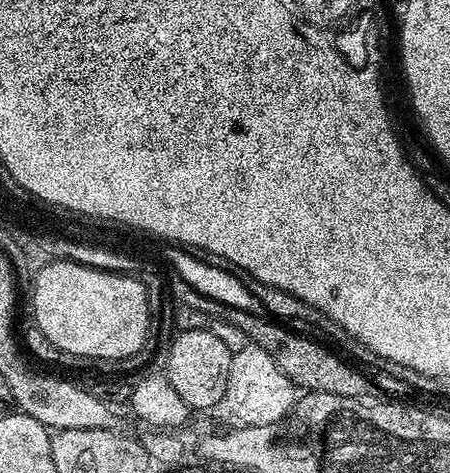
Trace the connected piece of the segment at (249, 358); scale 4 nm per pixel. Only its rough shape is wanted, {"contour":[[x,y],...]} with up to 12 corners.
{"contour":[[248,342],[232,353],[222,415],[241,426],[286,419],[297,389]]}

